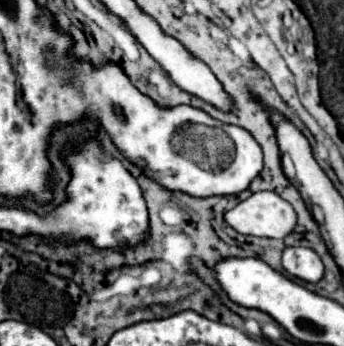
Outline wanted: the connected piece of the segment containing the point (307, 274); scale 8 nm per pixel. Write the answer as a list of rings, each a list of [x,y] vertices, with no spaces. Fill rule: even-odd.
[[[288,247],[282,255],[284,269],[308,283],[318,283],[324,277],[324,263],[312,249],[306,247]]]

